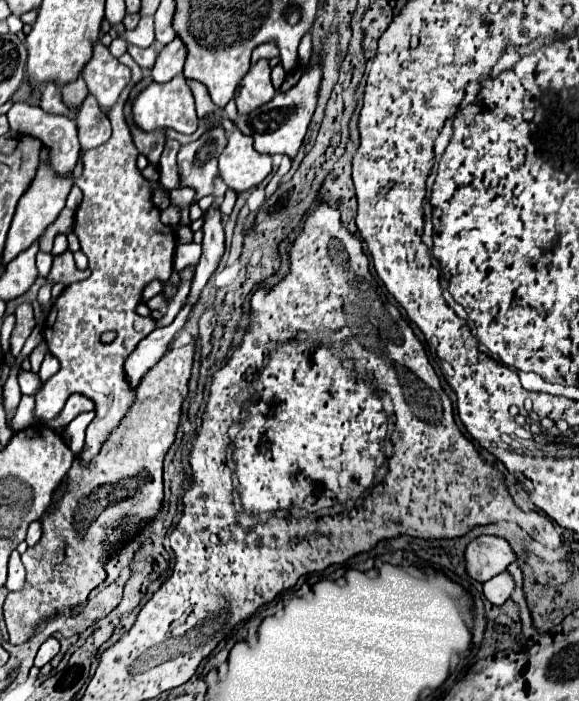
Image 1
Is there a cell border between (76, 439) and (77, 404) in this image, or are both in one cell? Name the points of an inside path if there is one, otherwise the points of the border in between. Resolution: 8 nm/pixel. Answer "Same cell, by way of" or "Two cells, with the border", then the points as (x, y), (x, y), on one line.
Two cells, with the border (61, 433), (63, 431), (63, 426), (72, 421), (72, 419), (78, 417), (80, 413), (95, 410)

